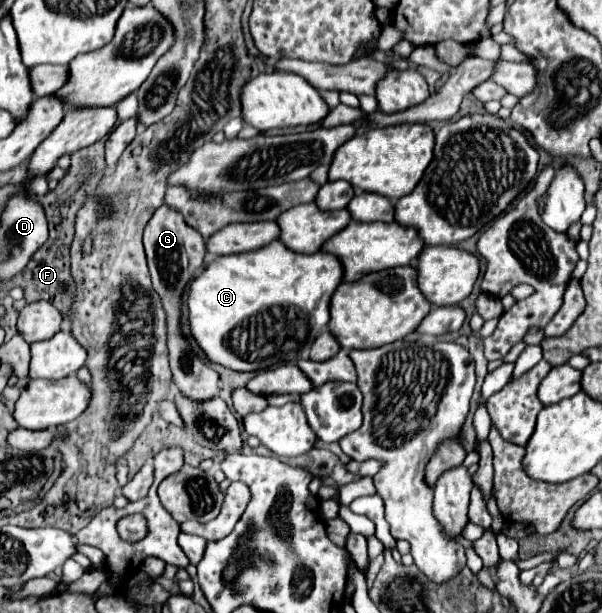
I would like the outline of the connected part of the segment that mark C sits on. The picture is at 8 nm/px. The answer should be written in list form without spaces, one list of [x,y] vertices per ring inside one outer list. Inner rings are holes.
[[[280,240],[270,242],[262,250],[220,256],[190,284],[192,336],[212,362],[232,370],[250,372],[296,362],[304,348],[310,354],[314,338],[330,322],[330,298],[342,276],[342,264],[334,254],[298,254]],[[292,334],[294,338],[282,340]]]

